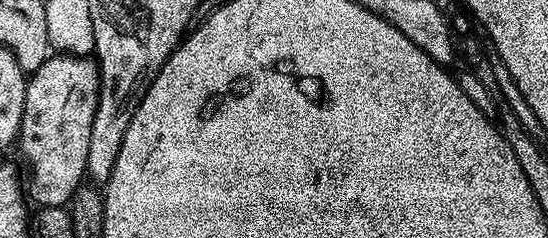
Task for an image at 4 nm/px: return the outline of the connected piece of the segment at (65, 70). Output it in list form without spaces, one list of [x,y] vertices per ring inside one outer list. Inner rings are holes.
[[[51,55],[35,73],[29,74],[26,83],[26,106],[17,144],[22,145],[22,157],[30,164],[29,196],[34,196],[39,206],[65,206],[73,198],[78,186],[83,184],[87,176],[88,143],[92,139],[92,119],[99,91],[98,63],[89,56]]]

